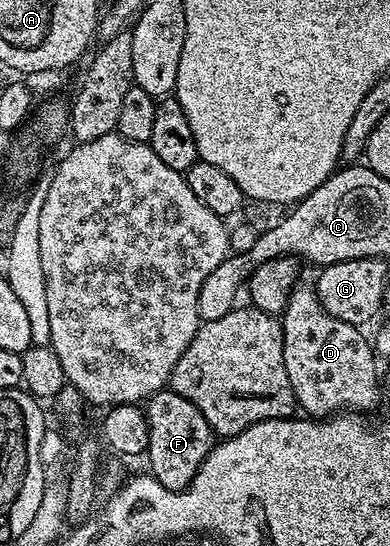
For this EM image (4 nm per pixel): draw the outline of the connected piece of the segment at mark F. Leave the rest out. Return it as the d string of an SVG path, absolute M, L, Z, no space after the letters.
M171 388L159 390L146 402L148 420L148 458L147 469L152 477L168 490L183 490L198 472L198 468L212 451L214 435L210 424L206 424L206 416L190 404L182 396L178 396Z

